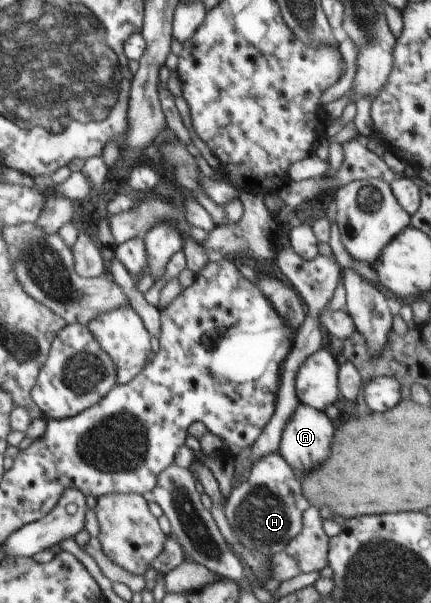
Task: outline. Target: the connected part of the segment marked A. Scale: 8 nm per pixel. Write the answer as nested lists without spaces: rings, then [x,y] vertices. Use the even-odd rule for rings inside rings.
[[[300,403],[295,408],[293,416],[285,422],[285,428],[281,434],[280,454],[298,475],[309,472],[309,470],[321,466],[329,458],[333,432],[335,432],[335,427],[323,410],[316,410]]]

